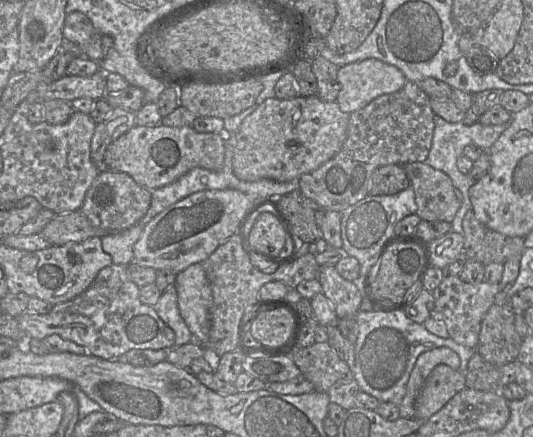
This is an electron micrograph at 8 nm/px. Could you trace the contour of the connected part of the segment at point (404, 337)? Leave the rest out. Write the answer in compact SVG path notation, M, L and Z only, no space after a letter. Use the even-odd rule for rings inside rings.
M375 310L359 311L355 316L358 327L352 376L360 390L372 395L378 401L399 405L405 396L406 385L418 357L435 348L448 347L460 358L459 372L465 374L469 360L476 349L460 345L451 338L441 338L430 333L423 324L409 319L404 310L382 312Z

